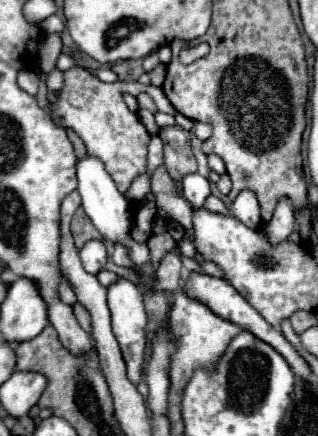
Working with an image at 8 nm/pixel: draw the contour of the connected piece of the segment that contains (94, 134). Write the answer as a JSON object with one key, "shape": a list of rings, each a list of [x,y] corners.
{"shape":[[[71,68],[63,72],[65,86],[59,92],[59,98],[49,104],[51,116],[57,124],[69,126],[85,144],[91,156],[97,156],[111,178],[115,180],[121,194],[127,194],[133,180],[147,170],[147,146],[149,146],[149,132],[141,124],[139,116],[127,108],[123,102],[123,92],[133,92],[139,82],[101,82],[91,76],[85,68]]]}

